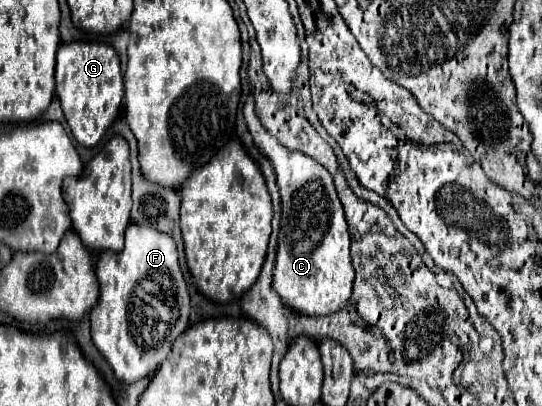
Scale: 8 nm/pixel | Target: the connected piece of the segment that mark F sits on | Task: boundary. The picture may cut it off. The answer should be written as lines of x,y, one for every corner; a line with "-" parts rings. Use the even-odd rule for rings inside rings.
130,224
122,252
104,252
96,264
100,300
90,312
92,340
120,382
130,384
156,372
174,340
188,328
190,296
180,272
174,240
148,226

